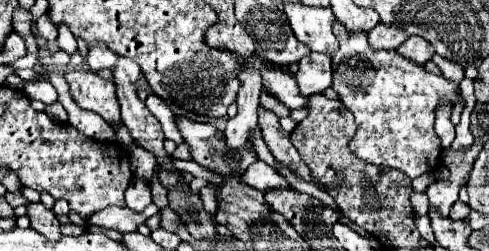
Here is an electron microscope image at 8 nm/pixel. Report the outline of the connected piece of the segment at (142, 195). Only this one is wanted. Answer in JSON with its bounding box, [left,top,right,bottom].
[125,178,151,212]

